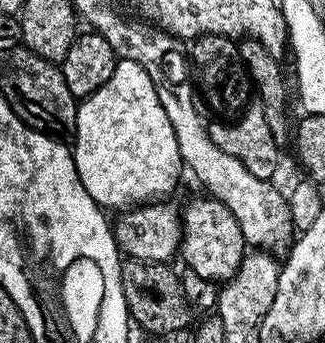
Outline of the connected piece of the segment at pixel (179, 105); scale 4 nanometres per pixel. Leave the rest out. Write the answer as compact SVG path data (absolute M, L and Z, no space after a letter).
M169 90L159 91L159 102L163 110L167 110L167 118L171 118L182 163L188 169L192 168L198 182L210 191L208 193L214 199L223 202L235 214L237 227L243 234L246 245L265 248L271 243L269 248L272 253L284 253L295 234L286 193L275 188L272 181L256 178L237 158L215 146L211 142L206 121L201 121L196 106L189 100L172 96L167 91Z

